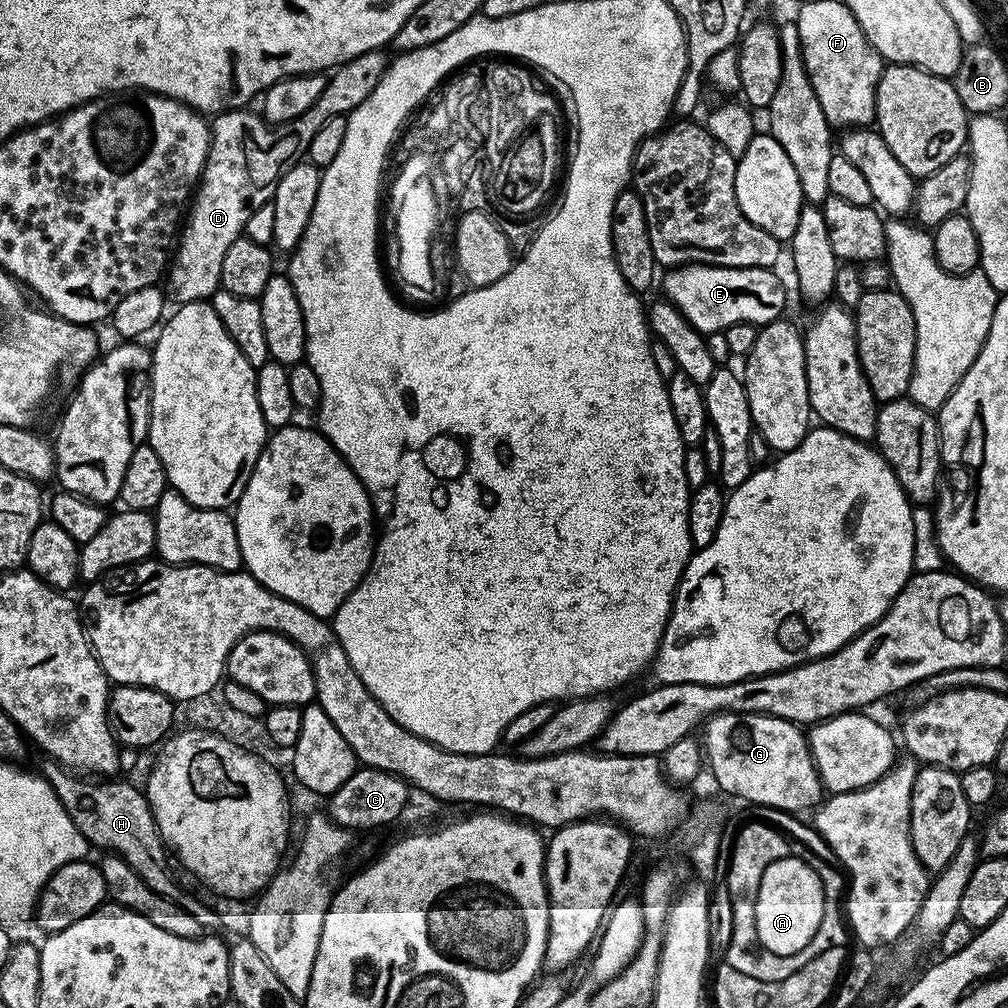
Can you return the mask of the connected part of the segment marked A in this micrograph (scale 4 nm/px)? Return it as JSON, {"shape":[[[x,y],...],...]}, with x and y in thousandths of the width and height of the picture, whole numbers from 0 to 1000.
{"shape":[[[784,847],[772,855],[764,855],[764,859],[760,859],[760,867],[756,867],[756,879],[752,879],[750,892],[750,922],[756,938],[770,948],[787,948],[798,942],[808,931],[812,919],[816,916],[817,880],[801,852]]]}

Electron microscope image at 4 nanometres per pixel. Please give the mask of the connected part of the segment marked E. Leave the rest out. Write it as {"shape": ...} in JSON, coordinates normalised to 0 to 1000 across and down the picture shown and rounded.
{"shape":[[[684,262],[659,272],[658,293],[695,331],[716,329],[732,319],[757,323],[779,313],[778,301],[782,294],[770,272],[767,267],[754,265]]]}

